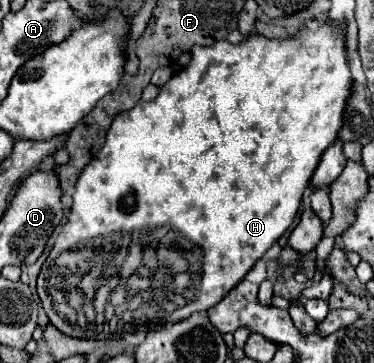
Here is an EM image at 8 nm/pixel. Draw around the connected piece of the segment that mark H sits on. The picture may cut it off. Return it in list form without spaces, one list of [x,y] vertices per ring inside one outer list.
[[[331,18],[319,22],[315,30],[303,26],[287,38],[265,38],[263,34],[251,34],[241,44],[231,44],[225,40],[215,42],[213,46],[193,46],[191,62],[181,72],[173,74],[165,86],[161,86],[153,104],[139,102],[135,108],[115,118],[107,132],[105,146],[99,150],[95,160],[91,160],[87,168],[83,168],[73,192],[69,220],[61,228],[55,246],[37,278],[37,292],[51,324],[73,338],[117,340],[123,334],[155,330],[165,324],[179,322],[193,312],[205,312],[221,302],[221,298],[247,276],[255,262],[263,258],[263,254],[291,226],[297,216],[303,192],[313,172],[317,170],[323,152],[337,140],[339,130],[343,128],[343,112],[353,88],[347,54],[347,26],[345,22],[337,22]]]

